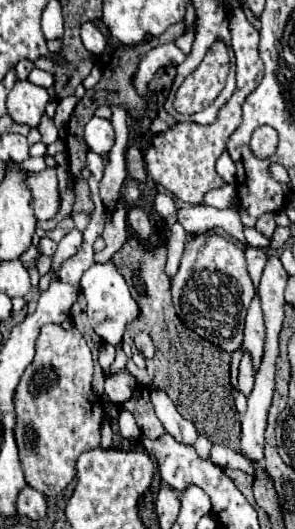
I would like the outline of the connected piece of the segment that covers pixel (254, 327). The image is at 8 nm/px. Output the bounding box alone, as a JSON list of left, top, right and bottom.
[243,297,265,369]

